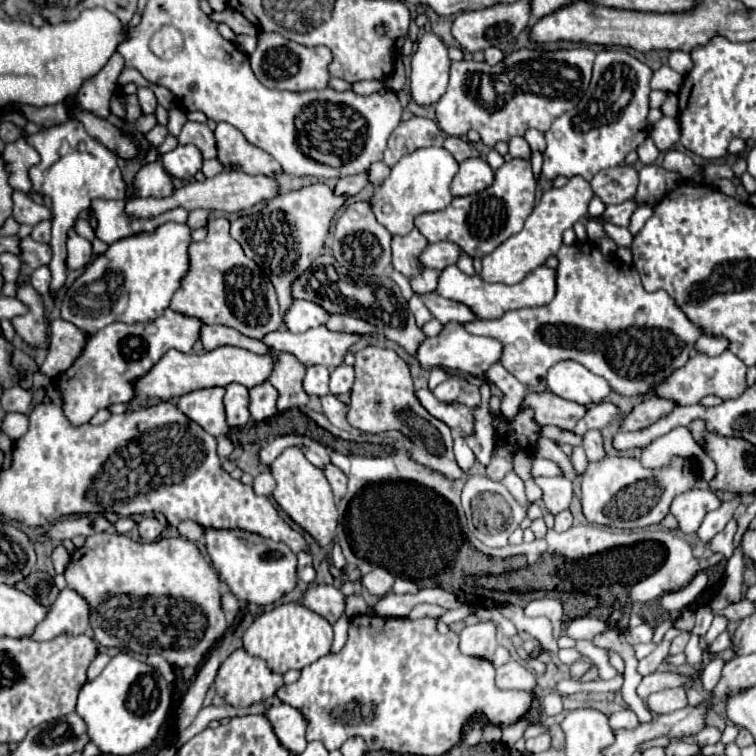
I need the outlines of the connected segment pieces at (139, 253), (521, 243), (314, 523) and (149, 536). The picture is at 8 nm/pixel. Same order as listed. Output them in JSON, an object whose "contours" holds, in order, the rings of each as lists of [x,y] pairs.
{"contours":[[[[165,222],[153,232],[139,232],[117,240],[69,286],[61,306],[61,318],[73,322],[81,332],[97,332],[115,320],[125,324],[155,320],[169,306],[171,296],[189,272],[191,232],[187,224]]],[[[573,176],[563,188],[549,188],[547,192],[543,192],[541,202],[525,220],[523,230],[509,236],[503,244],[499,244],[491,254],[483,258],[483,270],[481,270],[483,280],[517,284],[519,280],[523,280],[523,276],[527,276],[527,272],[539,268],[549,256],[555,256],[555,252],[561,248],[563,232],[567,228],[573,228],[577,220],[587,216],[587,206],[591,198],[593,198],[591,184],[581,176]]],[[[289,446],[271,464],[271,474],[277,480],[277,486],[273,490],[273,498],[277,500],[277,504],[321,546],[331,544],[337,526],[337,506],[323,468],[313,466],[297,446]]],[[[145,516],[145,518],[141,518],[137,526],[139,526],[139,536],[141,536],[145,542],[153,542],[153,540],[157,540],[157,538],[161,536],[161,532],[163,532],[163,526],[161,526],[159,520],[153,518],[153,516]]]]}

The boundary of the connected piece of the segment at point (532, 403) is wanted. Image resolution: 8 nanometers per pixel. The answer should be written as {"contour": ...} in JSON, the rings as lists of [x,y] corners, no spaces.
{"contour":[[[527,392],[523,398],[523,408],[533,410],[533,420],[537,426],[559,426],[565,430],[571,430],[577,420],[585,416],[585,408],[581,404],[563,400],[551,392]]]}

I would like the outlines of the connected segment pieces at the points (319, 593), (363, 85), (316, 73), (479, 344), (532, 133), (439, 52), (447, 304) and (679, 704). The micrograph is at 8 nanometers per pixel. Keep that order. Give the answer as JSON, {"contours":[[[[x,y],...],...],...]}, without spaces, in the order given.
{"contours":[[[[327,584],[309,586],[307,594],[303,596],[303,604],[323,616],[329,624],[335,624],[337,618],[345,614],[345,594],[339,588]]],[[[365,80],[365,82],[355,82],[355,84],[353,84],[353,92],[355,92],[355,94],[361,94],[361,96],[381,92],[383,88],[385,88],[385,84],[383,84],[381,80]]],[[[259,32],[257,36],[257,48],[251,54],[251,68],[255,72],[255,76],[259,78],[261,84],[267,84],[267,88],[279,88],[279,90],[291,90],[291,92],[305,92],[305,90],[323,90],[329,88],[329,70],[327,66],[331,64],[333,54],[327,46],[315,46],[315,48],[307,48],[301,46],[293,40],[283,38],[279,32]]],[[[447,324],[443,332],[437,338],[427,338],[419,350],[417,350],[417,360],[425,370],[431,370],[433,366],[447,366],[447,368],[457,368],[465,370],[471,374],[483,374],[487,372],[495,362],[499,362],[503,352],[503,344],[495,338],[485,338],[485,336],[473,336],[469,334],[463,326],[459,324]]],[[[529,130],[527,134],[525,134],[525,140],[529,142],[529,146],[533,148],[533,150],[539,150],[539,152],[543,152],[545,150],[545,138],[543,138],[543,134],[541,132],[537,132],[537,130]]],[[[425,32],[417,42],[411,68],[411,98],[421,106],[435,104],[443,96],[449,80],[451,58],[447,44],[437,34]]],[[[435,290],[433,292],[425,292],[425,294],[419,294],[419,298],[429,308],[429,312],[439,322],[443,322],[443,324],[447,324],[447,322],[475,320],[475,316],[471,316],[471,312],[467,312],[467,308],[463,308],[463,304],[459,304],[455,300],[447,300],[447,298],[439,296]]],[[[683,686],[655,692],[647,698],[647,706],[655,714],[669,714],[687,706],[687,690]]]]}

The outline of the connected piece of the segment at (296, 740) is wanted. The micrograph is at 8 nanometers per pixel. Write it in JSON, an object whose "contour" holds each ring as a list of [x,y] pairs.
{"contour":[[[281,702],[281,704],[271,704],[271,712],[267,712],[267,718],[273,724],[273,730],[281,744],[295,752],[301,754],[303,748],[307,746],[305,740],[305,730],[307,730],[307,720],[301,714],[301,710]]]}

